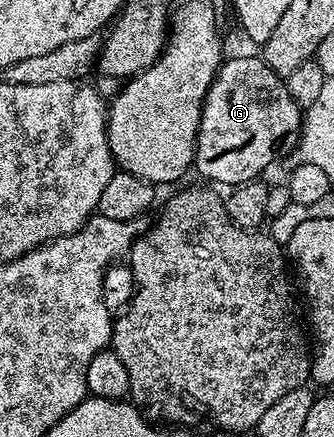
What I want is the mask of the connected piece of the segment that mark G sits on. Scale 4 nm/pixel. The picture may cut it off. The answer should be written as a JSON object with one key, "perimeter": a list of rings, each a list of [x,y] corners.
{"perimeter":[[[258,55],[235,56],[224,59],[219,65],[219,73],[203,100],[203,113],[199,119],[199,133],[195,139],[194,171],[204,176],[204,181],[216,185],[238,186],[260,179],[263,171],[271,164],[275,151],[283,139],[294,141],[300,133],[301,109],[289,94],[284,77],[278,76]]]}

